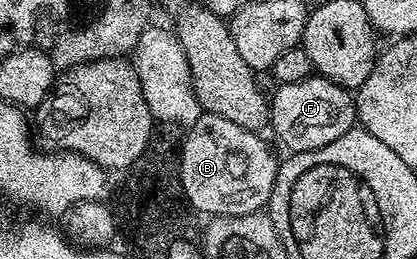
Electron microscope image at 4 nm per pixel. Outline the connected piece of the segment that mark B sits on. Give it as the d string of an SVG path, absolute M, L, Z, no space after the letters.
M201 112L188 135L184 179L198 207L242 216L257 214L269 204L279 162L261 134L242 129L219 114Z

